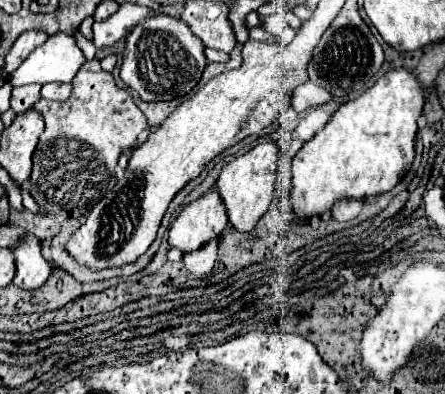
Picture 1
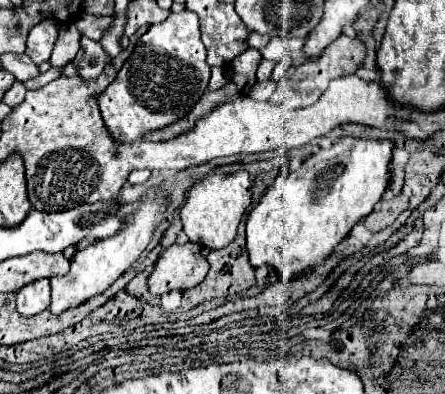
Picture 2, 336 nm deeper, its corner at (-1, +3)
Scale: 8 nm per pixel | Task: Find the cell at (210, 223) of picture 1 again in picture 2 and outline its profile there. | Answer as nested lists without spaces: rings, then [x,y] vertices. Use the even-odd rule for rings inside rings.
[[[185,243],[183,247],[167,247],[153,273],[147,279],[147,289],[151,295],[165,295],[169,291],[193,289],[199,285],[209,271],[209,263],[201,251],[201,245]]]

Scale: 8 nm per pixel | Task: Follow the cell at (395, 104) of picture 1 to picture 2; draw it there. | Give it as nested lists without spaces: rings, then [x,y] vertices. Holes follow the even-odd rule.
[[[343,137],[331,149],[325,149],[319,155],[311,155],[309,159],[305,159],[295,173],[273,179],[271,187],[267,189],[259,205],[247,217],[245,245],[249,253],[249,265],[255,269],[261,265],[269,265],[277,273],[281,273],[285,283],[313,273],[315,267],[321,265],[335,251],[335,247],[349,235],[355,223],[359,223],[373,211],[375,203],[385,193],[391,179],[389,177],[391,151],[393,151],[391,141],[375,143],[371,139]]]

